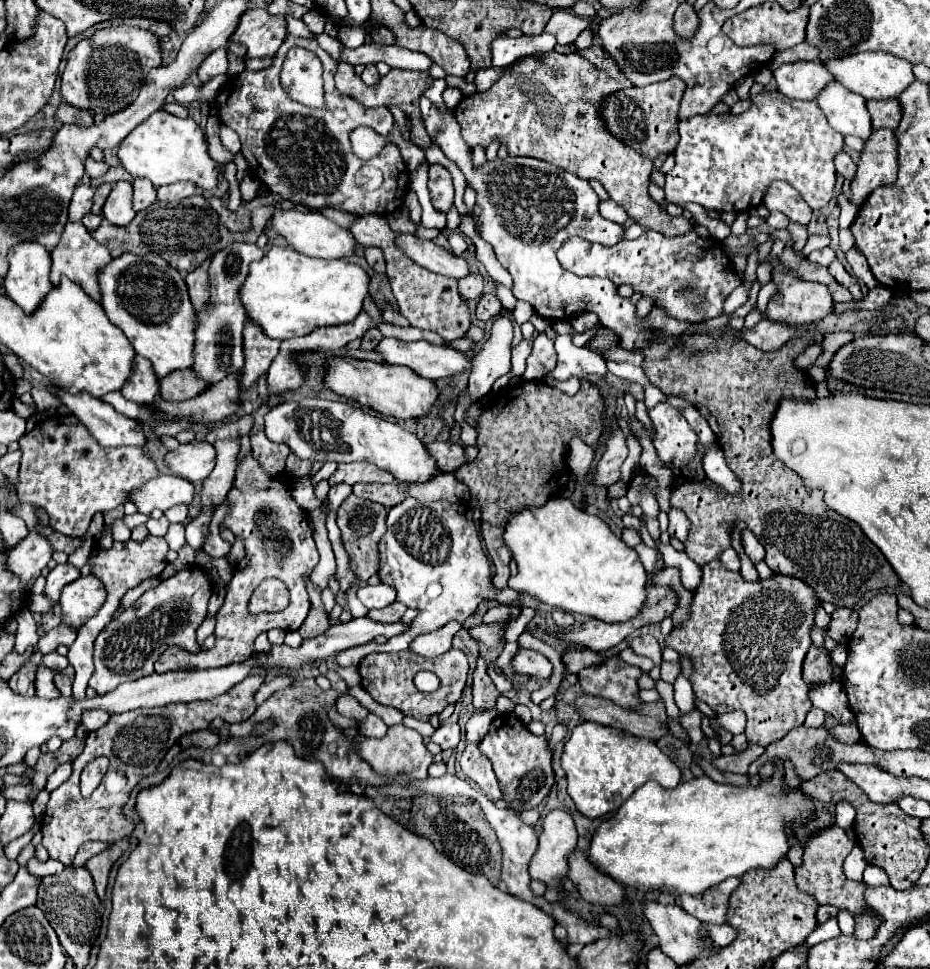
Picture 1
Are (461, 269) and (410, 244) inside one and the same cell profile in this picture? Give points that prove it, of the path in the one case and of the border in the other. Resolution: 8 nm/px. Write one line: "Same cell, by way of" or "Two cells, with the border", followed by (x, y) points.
Same cell, by way of (426, 258)

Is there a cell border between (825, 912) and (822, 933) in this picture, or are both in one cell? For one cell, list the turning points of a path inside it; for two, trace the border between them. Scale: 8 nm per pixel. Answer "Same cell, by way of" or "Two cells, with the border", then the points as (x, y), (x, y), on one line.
Two cells, with the border (817, 926), (823, 925), (824, 923), (826, 923), (826, 921), (828, 921), (828, 919), (831, 919), (832, 917), (837, 917)

